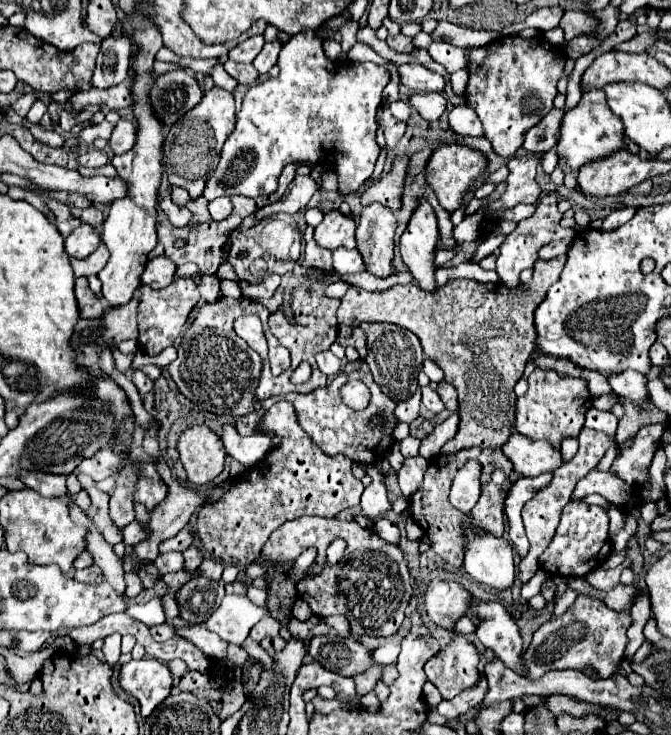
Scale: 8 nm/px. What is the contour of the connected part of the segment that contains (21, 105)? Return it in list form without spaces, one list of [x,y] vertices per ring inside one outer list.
[[[25,93],[12,105],[13,110],[21,117],[26,117],[37,98],[31,93]]]

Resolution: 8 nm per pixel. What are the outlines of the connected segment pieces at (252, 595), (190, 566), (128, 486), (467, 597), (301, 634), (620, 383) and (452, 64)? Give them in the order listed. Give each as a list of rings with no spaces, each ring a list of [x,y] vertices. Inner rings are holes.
[[[249,586],[249,590],[247,590],[247,598],[249,598],[253,604],[261,606],[261,608],[269,614],[269,610],[267,610],[267,592],[265,592],[265,590],[259,590],[259,588]]]
[[[187,548],[185,552],[183,552],[183,556],[185,556],[185,570],[195,570],[199,564],[201,564],[201,560],[203,560],[203,556],[201,556],[201,552],[197,550],[197,548]]]
[[[129,464],[129,468],[121,470],[121,474],[117,474],[117,486],[109,500],[109,514],[117,528],[125,528],[127,524],[131,524],[135,520],[133,478],[137,478],[137,474],[131,464]]]
[[[431,580],[423,592],[423,606],[431,620],[441,628],[453,628],[457,618],[461,618],[473,604],[471,594],[457,582]]]
[[[313,615],[307,621],[300,621],[297,618],[291,618],[286,622],[290,632],[299,640],[306,640],[311,629],[319,624],[320,618]]]
[[[625,370],[625,374],[613,374],[613,378],[607,378],[607,380],[617,394],[625,396],[627,400],[631,400],[637,406],[643,406],[651,398],[649,388],[647,388],[647,378],[643,374]]]
[[[437,42],[437,44],[431,44],[429,46],[429,54],[435,62],[443,64],[447,74],[453,74],[461,68],[467,68],[467,52],[475,48],[475,46],[451,46],[451,44],[443,44],[443,42]]]

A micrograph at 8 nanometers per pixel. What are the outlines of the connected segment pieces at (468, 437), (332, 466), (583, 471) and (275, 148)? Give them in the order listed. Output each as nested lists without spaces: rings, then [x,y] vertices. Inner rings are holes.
[[[557,256],[553,260],[537,260],[535,272],[529,284],[519,284],[515,290],[509,290],[501,284],[481,284],[467,278],[453,278],[445,286],[427,292],[415,284],[407,286],[391,286],[387,290],[367,292],[359,286],[351,286],[345,296],[341,298],[341,306],[337,310],[339,324],[357,326],[361,322],[391,322],[405,326],[411,330],[425,350],[425,356],[433,360],[445,372],[445,380],[453,384],[459,392],[459,414],[461,424],[459,432],[453,440],[443,446],[443,454],[457,454],[463,448],[473,446],[487,446],[487,448],[501,448],[515,426],[515,382],[523,376],[525,364],[535,350],[535,326],[533,326],[533,312],[547,296],[549,286],[559,280],[563,270],[565,256]]]
[[[289,402],[271,406],[261,418],[259,426],[277,436],[279,446],[271,448],[261,466],[251,468],[243,476],[231,478],[229,490],[221,500],[207,502],[197,512],[197,538],[201,550],[231,566],[247,566],[259,562],[261,546],[269,534],[287,520],[299,516],[337,516],[341,510],[357,506],[363,494],[363,484],[351,472],[353,462],[343,456],[329,458],[309,436],[301,430]]]
[[[583,428],[581,434],[579,434],[579,452],[575,454],[573,460],[569,460],[567,464],[563,464],[561,468],[557,468],[553,472],[553,480],[541,488],[529,502],[525,502],[523,506],[523,524],[525,524],[525,530],[527,530],[527,538],[531,542],[531,548],[527,552],[525,558],[521,558],[519,562],[519,580],[525,584],[537,570],[539,570],[539,554],[549,546],[553,534],[555,534],[555,528],[557,528],[557,522],[559,522],[559,516],[561,516],[561,510],[565,506],[565,502],[571,500],[571,492],[575,488],[575,484],[587,476],[597,464],[599,460],[603,458],[603,454],[615,446],[615,436],[607,436],[603,432],[595,432],[595,430],[589,430],[589,428]]]
[[[303,30],[291,36],[289,42],[283,44],[279,52],[277,66],[279,74],[275,78],[267,78],[265,82],[253,84],[247,90],[241,112],[237,116],[237,126],[223,146],[217,170],[207,182],[203,194],[207,200],[213,200],[217,196],[235,196],[235,194],[243,194],[249,198],[271,194],[278,188],[279,176],[285,165],[295,162],[309,166],[329,164],[329,156],[333,158],[337,174],[337,192],[341,196],[357,192],[359,186],[371,178],[375,162],[380,155],[379,144],[375,140],[377,108],[383,102],[383,90],[389,82],[389,72],[373,62],[365,64],[349,62],[347,66],[345,62],[329,60],[323,52],[323,42],[317,38],[313,30]]]

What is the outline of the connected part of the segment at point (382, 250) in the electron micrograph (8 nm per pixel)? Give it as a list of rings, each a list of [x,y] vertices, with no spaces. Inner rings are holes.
[[[375,202],[363,208],[357,226],[357,248],[363,254],[367,270],[375,276],[389,276],[395,228],[393,210]]]

